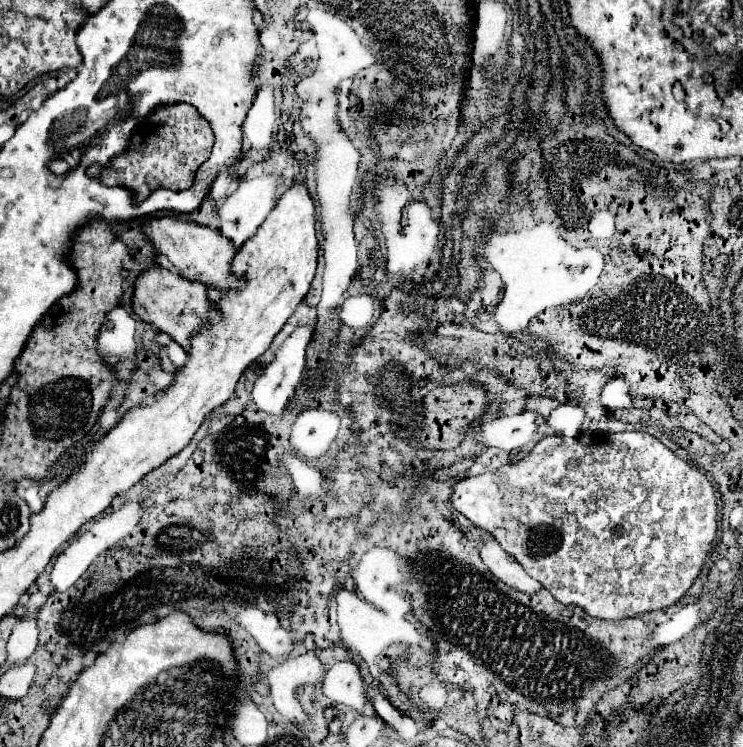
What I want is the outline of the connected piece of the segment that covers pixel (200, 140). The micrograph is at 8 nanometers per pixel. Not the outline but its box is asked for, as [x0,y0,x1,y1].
[87,103,213,203]

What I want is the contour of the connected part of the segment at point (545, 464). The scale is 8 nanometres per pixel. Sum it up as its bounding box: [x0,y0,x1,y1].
[451,431,719,621]

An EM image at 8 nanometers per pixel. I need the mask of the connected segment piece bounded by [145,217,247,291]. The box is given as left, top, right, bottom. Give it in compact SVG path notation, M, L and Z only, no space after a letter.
M157 217L145 223L145 235L155 245L155 249L165 255L181 273L181 277L189 281L199 281L203 285L211 285L217 291L227 289L241 289L245 287L247 279L243 275L235 275L231 271L231 263L235 257L235 249L231 247L231 241L223 237L219 231L201 227L195 223L183 223L177 217Z

